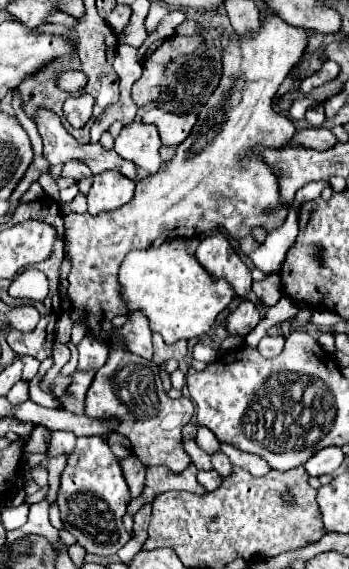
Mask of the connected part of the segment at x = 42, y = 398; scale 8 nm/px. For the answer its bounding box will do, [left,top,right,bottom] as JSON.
[29,377,59,407]

